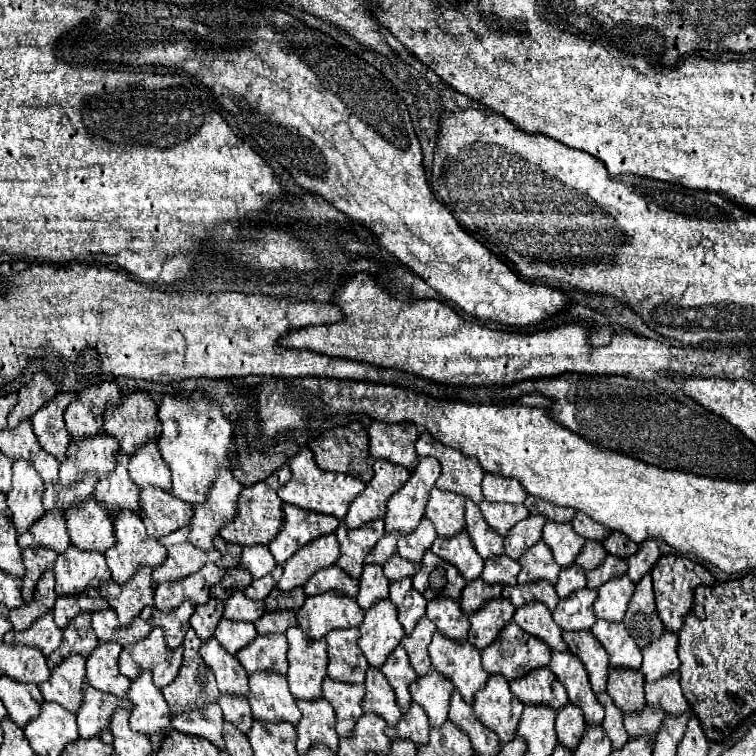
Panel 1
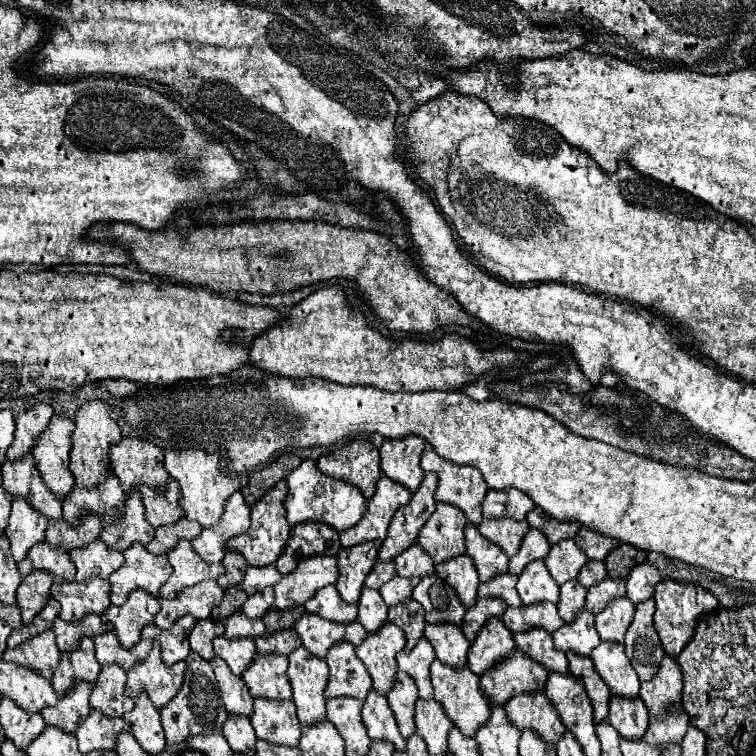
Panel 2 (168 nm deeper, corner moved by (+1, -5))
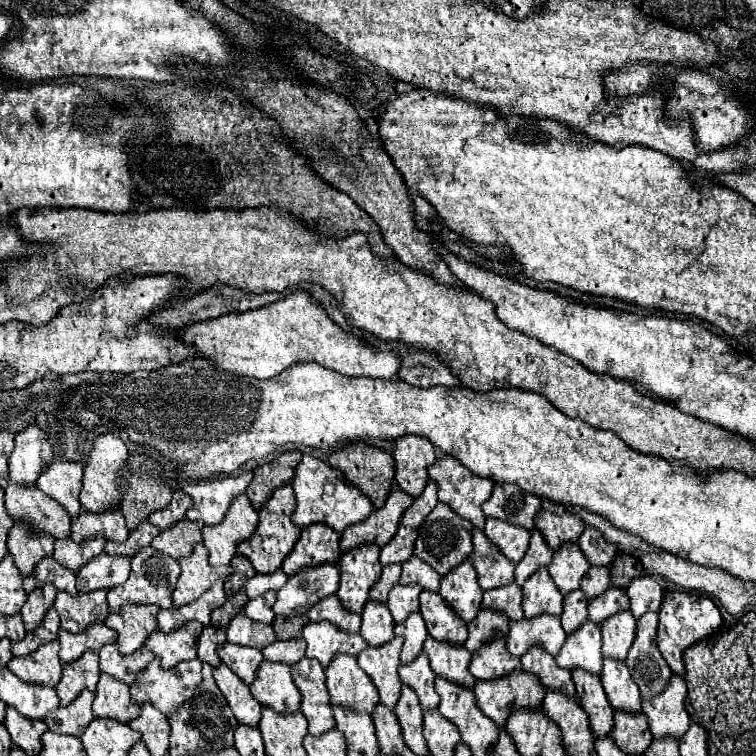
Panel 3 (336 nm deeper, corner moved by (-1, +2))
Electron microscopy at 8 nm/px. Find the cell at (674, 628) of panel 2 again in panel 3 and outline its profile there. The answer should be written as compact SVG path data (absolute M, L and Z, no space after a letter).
M665 593L661 611L659 611L659 629L657 629L657 647L671 667L675 675L685 675L685 665L683 665L683 651L691 647L693 643L715 635L717 631L723 629L723 619L719 609L707 595L699 593Z

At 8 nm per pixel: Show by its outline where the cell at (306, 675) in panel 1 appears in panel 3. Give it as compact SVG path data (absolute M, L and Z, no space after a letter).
M305 657L303 663L291 667L291 675L303 695L301 711L309 721L309 733L323 735L325 731L331 731L335 727L335 719L325 687L325 673L323 667L319 667L319 661Z

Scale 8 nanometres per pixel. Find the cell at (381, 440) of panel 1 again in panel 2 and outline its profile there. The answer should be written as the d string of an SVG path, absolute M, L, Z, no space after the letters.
M405 436L385 440L379 448L381 454L381 470L395 482L403 484L411 492L417 490L423 478L423 470L419 466L421 454L425 450L425 440L419 436Z

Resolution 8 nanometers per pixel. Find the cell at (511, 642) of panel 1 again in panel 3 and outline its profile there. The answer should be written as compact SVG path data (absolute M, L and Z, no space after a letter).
M525 671L511 673L495 681L477 681L473 687L477 707L497 727L505 727L507 717L515 709L541 709L545 691L535 683L535 677Z

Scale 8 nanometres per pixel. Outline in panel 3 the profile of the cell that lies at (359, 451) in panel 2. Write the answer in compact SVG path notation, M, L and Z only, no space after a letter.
M353 443L347 449L333 453L329 465L343 471L347 481L365 493L377 509L385 505L395 475L393 455L365 443Z

